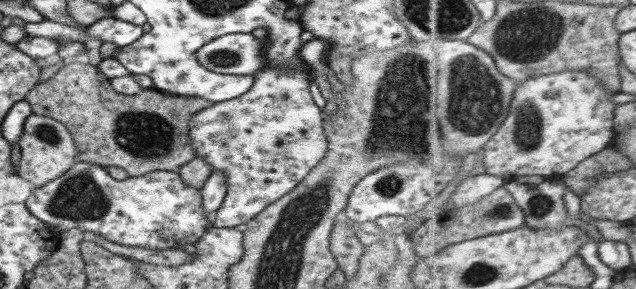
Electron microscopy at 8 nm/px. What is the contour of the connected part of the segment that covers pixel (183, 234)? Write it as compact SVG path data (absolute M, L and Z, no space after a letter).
M77 161L67 173L35 188L26 200L27 210L49 225L57 225L61 232L78 228L88 235L100 235L112 243L128 245L128 247L144 247L144 249L181 249L184 245L195 243L207 232L208 217L202 205L201 190L188 185L173 171L151 171L149 174L114 179L104 165Z

